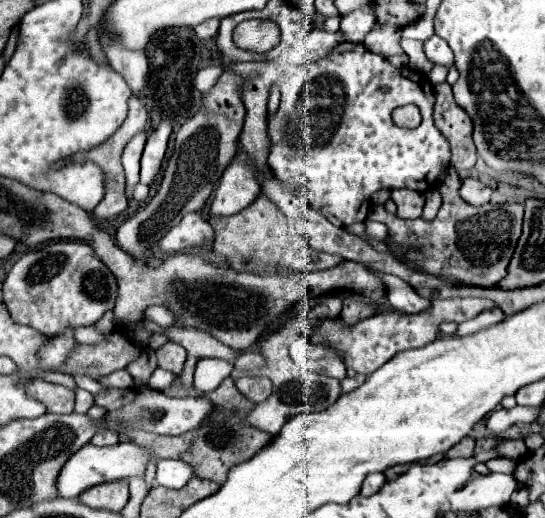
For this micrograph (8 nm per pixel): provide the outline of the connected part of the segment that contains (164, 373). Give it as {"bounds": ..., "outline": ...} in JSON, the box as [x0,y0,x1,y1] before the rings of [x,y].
{"bounds":[148,368,174,390],"outline":[[[156,368],[156,372],[152,372],[152,376],[150,376],[148,386],[154,388],[154,390],[164,390],[164,388],[170,386],[172,378],[174,378],[172,372],[168,372],[168,370],[164,370],[164,368]]]}

